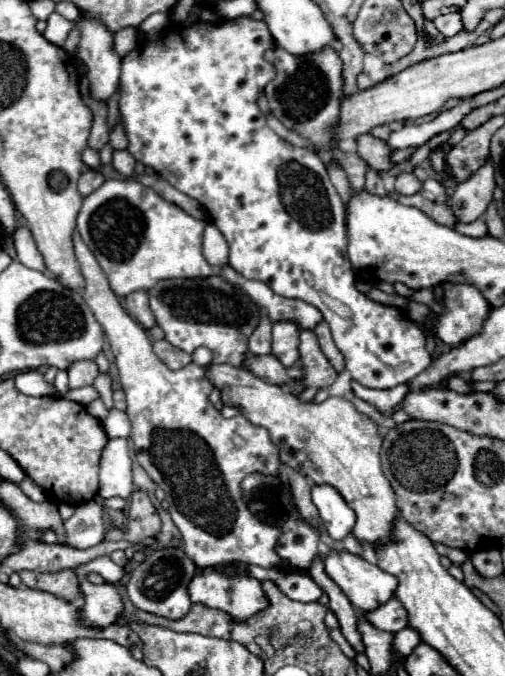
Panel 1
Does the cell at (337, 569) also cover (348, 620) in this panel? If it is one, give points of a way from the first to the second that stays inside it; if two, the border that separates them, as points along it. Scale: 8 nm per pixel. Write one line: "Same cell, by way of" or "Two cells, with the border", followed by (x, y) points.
Two cells, with the border (321, 556), (328, 577), (340, 587), (342, 593), (348, 597), (350, 603), (361, 615)

